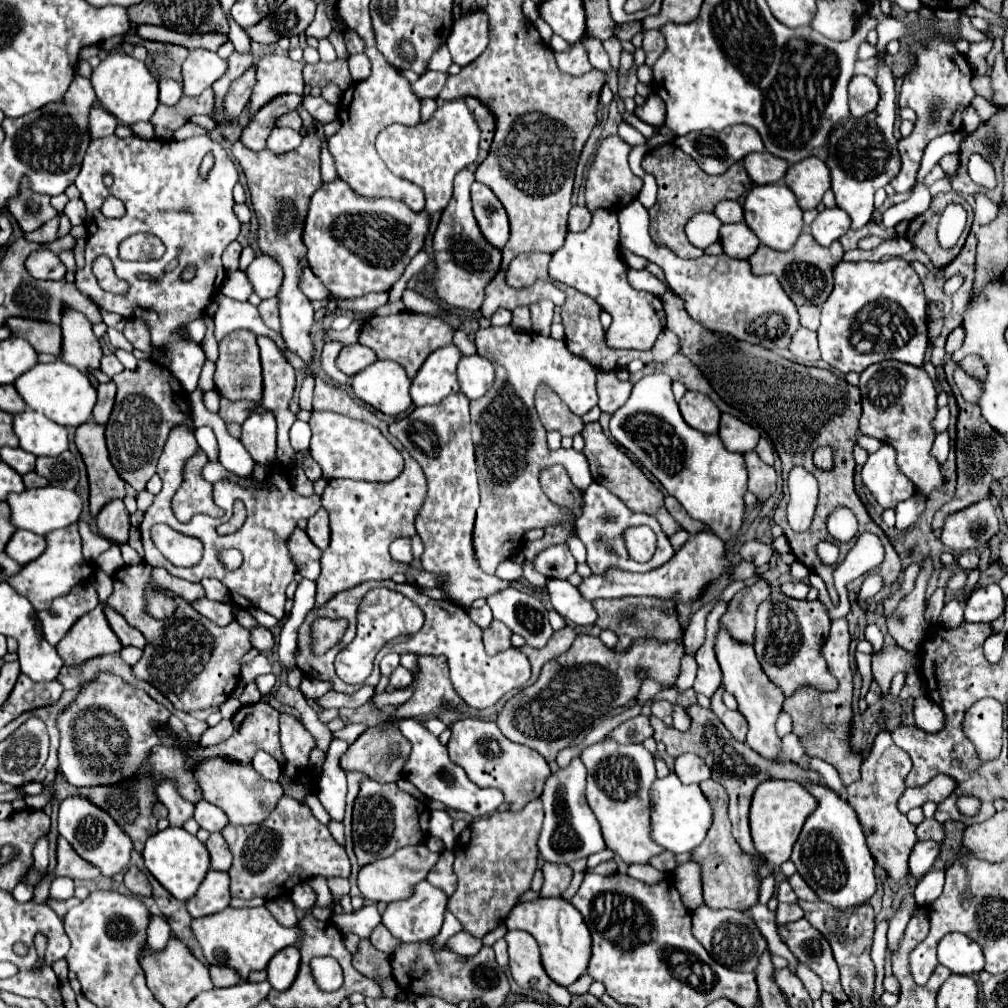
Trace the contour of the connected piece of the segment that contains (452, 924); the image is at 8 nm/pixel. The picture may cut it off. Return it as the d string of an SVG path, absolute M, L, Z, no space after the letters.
M448 910L445 912L444 921L439 934L433 938L433 949L437 951L446 944L446 941L461 929L461 923Z

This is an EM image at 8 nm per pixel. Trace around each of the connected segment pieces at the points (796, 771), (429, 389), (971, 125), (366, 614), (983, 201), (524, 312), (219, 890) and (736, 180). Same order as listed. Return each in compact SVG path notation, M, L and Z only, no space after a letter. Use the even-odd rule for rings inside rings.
M696 704L688 707L686 711L691 717L691 725L685 732L668 727L662 720L651 716L650 724L654 730L653 738L657 742L663 742L665 748L667 748L667 754L673 756L673 758L681 756L683 752L693 752L709 764L709 768L713 772L713 780L717 780L719 784L723 784L727 788L727 794L729 794L729 800L731 800L729 802L729 818L731 818L733 838L737 840L737 844L741 846L741 850L745 854L751 854L751 856L761 860L761 856L757 854L757 850L753 846L751 832L749 832L749 806L751 806L751 796L753 796L755 788L767 778L787 778L787 780L811 782L811 784L821 784L821 786L825 786L825 782L813 770L805 770L797 764L773 764L773 762L765 760L763 756L759 756L757 752L753 752L747 744L733 740L729 730L725 730L725 726L719 722L719 718L711 712L710 708Z
M455 344L447 348L435 350L411 384L411 398L415 406L439 404L445 396L459 390L457 384L457 362L461 360L461 352Z
M969 106L963 112L963 126L965 126L965 132L973 132L979 126L979 116L975 114L975 108L973 106Z
M385 588L371 590L359 604L355 640L347 648L343 648L337 656L339 678L345 678L347 684L361 684L373 670L373 660L377 652L388 641L397 638L399 634L415 634L421 630L421 626L423 626L423 612L409 598L405 598L395 590L385 590Z
M975 196L975 218L979 224L989 224L991 220L997 218L999 206L993 204L987 196Z
M517 308L515 312L513 312L513 322L511 322L511 326L515 328L515 330L519 330L519 332L531 332L531 312L527 310L527 308Z
M209 870L209 876L205 876L205 880L201 882L197 896L193 896L193 900L187 900L187 910L193 918L201 918L225 910L229 902L231 902L229 874Z
M671 142L663 144L661 148L653 148L647 152L647 156L643 158L643 168L653 174L657 178L659 184L659 196L657 196L657 204L653 208L649 208L649 218L651 218L651 238L655 244L667 246L671 248L679 258L699 258L703 256L701 248L695 248L687 236L685 236L685 224L689 222L691 216L699 214L699 212L713 212L717 200L739 200L751 186L751 178L747 176L743 164L733 164L725 174L721 176L711 176L707 172L703 172L697 162L693 158L689 158L689 154L681 152L681 148L675 148L675 144Z

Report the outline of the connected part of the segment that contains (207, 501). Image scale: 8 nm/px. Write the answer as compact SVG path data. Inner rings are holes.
M201 448L185 462L183 482L172 499L174 515L180 522L189 522L199 512L213 518L221 516L221 508L217 508L211 498L213 486L201 478L201 468L207 462L207 454Z

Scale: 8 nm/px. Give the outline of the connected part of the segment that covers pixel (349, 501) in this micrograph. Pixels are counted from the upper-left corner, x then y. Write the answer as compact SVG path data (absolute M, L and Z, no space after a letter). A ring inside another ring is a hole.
M401 448L399 452L405 460L405 468L391 482L367 482L344 478L328 481L327 488L321 498L323 498L323 508L327 508L329 520L331 520L331 544L323 552L323 558L321 558L321 576L317 580L317 598L315 598L317 608L327 604L327 600L331 600L337 592L355 588L361 582L389 580L397 572L409 574L409 570L411 570L409 564L395 562L389 556L389 544L399 536L415 536L417 534L415 516L421 510L421 504L425 502L427 482L425 482L425 476L423 476L419 464L409 456L409 452L405 452L405 448Z

